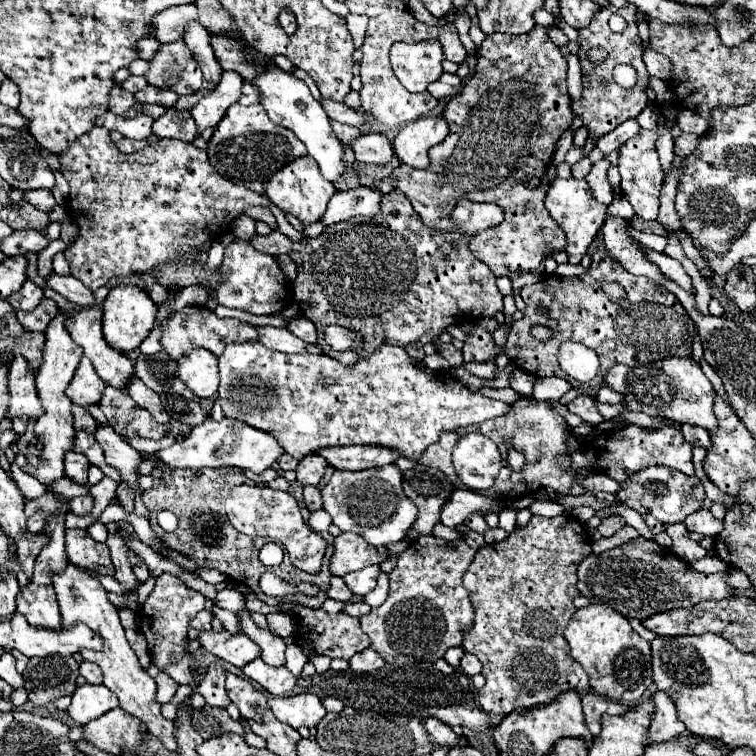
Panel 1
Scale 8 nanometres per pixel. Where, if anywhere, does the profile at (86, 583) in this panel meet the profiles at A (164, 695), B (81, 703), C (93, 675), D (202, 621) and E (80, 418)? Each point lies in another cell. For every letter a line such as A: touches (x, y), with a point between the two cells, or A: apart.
A: touches (155, 685)
B: touches (112, 692)
C: touches (97, 665)
D: apart
E: apart

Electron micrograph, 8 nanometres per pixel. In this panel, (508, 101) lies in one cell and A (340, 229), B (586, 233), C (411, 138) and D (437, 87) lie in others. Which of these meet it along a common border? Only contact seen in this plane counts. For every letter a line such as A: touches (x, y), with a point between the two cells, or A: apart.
A: touches (455, 225)
B: touches (553, 218)
C: touches (432, 148)
D: touches (460, 90)

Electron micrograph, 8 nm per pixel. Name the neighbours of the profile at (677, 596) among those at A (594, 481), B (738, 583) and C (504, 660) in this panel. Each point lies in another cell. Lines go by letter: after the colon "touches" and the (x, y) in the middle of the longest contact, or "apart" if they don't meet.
A: apart
B: touches (727, 582)
C: touches (576, 573)

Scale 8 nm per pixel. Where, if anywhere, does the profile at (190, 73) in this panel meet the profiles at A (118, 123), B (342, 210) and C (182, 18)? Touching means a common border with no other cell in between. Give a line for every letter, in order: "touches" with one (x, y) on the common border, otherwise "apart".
A: apart
B: apart
C: touches (172, 41)

